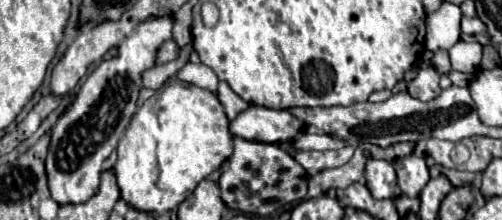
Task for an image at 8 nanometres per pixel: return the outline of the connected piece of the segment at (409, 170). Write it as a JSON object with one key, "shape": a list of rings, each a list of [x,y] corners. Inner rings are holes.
{"shape":[[[416,154],[404,156],[394,162],[396,174],[398,174],[398,186],[402,194],[416,198],[422,188],[426,186],[426,162],[424,158],[418,158]]]}

